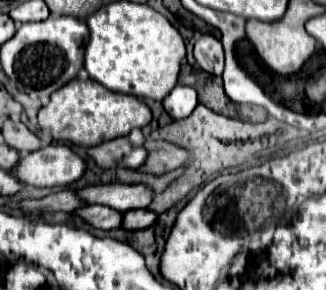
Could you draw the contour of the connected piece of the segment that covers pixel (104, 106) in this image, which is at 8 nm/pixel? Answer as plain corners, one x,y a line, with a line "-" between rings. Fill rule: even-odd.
71,80
51,94
51,102
39,110
39,126
49,130
55,140
65,140
85,148
97,146
119,136
127,136
133,128
143,128
151,122
151,110
145,102
129,94
105,90
95,80

